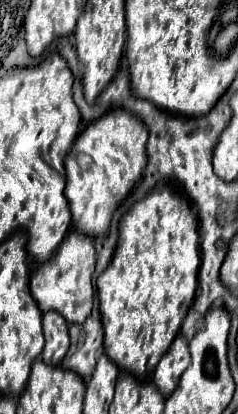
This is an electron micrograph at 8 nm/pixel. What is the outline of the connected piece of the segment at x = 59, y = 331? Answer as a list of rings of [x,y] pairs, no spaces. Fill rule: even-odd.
[[[56,311],[44,313],[44,337],[46,337],[46,345],[42,351],[44,363],[60,365],[70,347],[70,337],[66,321]]]

